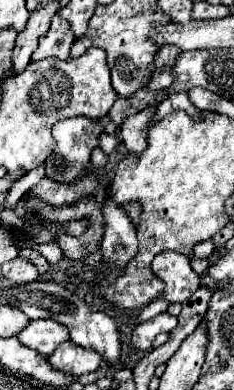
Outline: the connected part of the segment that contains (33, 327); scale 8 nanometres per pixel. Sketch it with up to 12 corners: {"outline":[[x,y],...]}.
{"outline":[[29,319],[17,339],[51,355],[69,331],[57,321]]}

